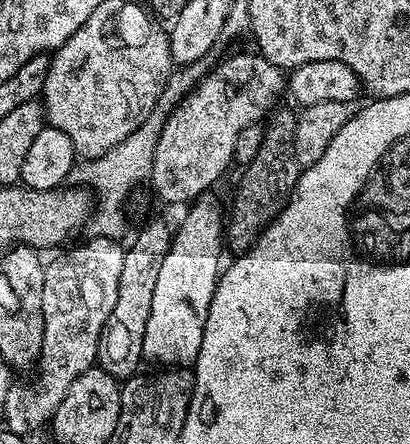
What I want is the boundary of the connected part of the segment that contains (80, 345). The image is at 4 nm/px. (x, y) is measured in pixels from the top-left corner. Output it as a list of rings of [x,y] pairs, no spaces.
[[[92,236],[87,240],[89,242],[84,242],[73,250],[65,249],[61,258],[54,259],[52,263],[49,261],[44,267],[42,316],[45,318],[45,334],[42,336],[40,358],[34,367],[36,383],[20,398],[20,410],[32,426],[47,427],[58,404],[62,404],[66,392],[70,392],[70,384],[74,384],[74,380],[78,380],[82,372],[97,365],[98,340],[102,336],[106,320],[110,320],[110,311],[114,309],[114,303],[118,300],[118,276],[122,276],[125,247],[115,238]]]

